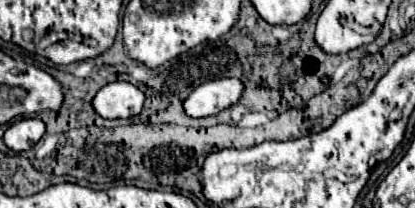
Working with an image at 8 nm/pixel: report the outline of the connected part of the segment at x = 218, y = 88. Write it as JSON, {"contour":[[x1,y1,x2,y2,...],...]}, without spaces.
{"contour":[[237,78,211,80,211,82,197,86,183,102,183,108,187,116,191,118,213,116,233,106,241,98,241,92,243,92,243,84]]}

